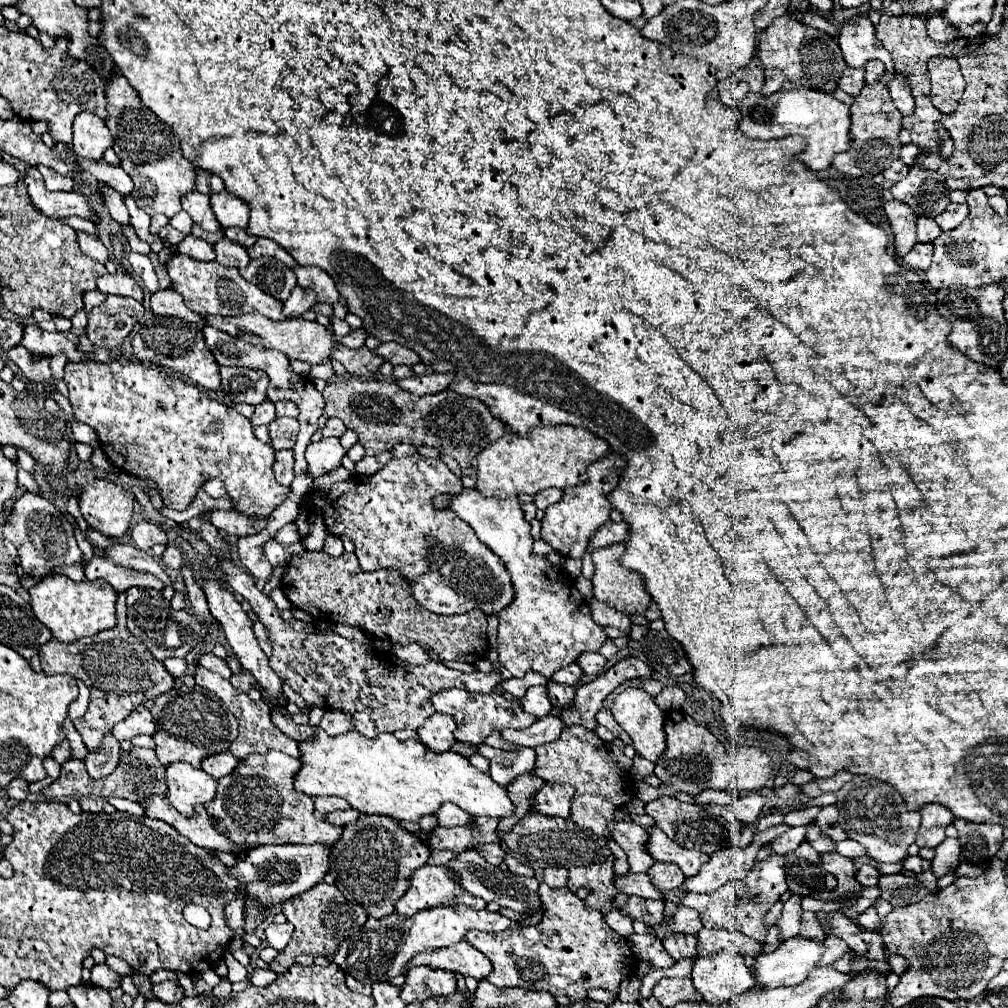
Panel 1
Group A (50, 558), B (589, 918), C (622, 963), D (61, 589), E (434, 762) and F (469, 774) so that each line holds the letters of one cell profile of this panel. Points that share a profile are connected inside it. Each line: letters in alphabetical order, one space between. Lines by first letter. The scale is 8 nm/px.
A
B C
D
E F

